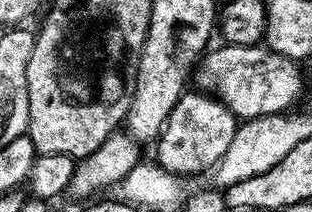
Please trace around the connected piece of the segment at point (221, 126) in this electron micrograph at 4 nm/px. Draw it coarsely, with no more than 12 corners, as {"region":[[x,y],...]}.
{"region":[[186,92],[156,139],[174,176],[212,171],[239,120],[205,92]]}

